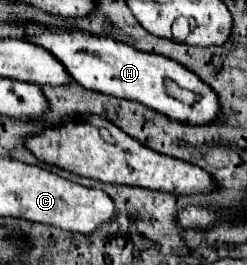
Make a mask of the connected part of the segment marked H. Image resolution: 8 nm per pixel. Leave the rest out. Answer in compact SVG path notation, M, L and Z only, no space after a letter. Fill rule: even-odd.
M33 24L27 26L27 40L47 48L53 56L57 56L65 64L67 72L87 90L139 102L185 126L203 126L203 124L219 122L225 116L221 110L219 96L213 92L213 88L209 88L209 84L205 84L197 74L193 74L189 68L183 68L171 58L141 52L123 42L103 38L103 36L89 36L77 30L43 30ZM165 78L173 80L179 88L199 94L201 98L193 106L183 104L181 100L167 94Z

